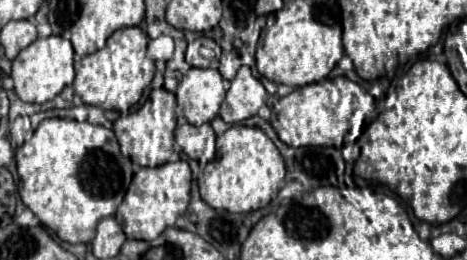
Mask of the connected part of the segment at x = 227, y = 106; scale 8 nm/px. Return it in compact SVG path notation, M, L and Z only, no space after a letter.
M241 67L237 71L235 79L231 81L227 97L221 103L219 115L229 125L241 123L241 121L257 115L259 107L263 107L265 101L267 101L265 87L259 83L259 79L255 79L251 75L249 67Z

